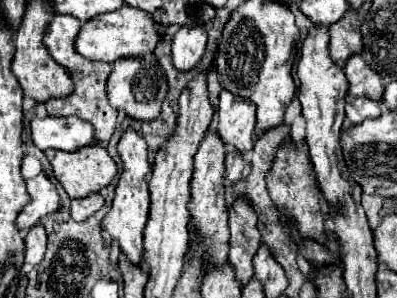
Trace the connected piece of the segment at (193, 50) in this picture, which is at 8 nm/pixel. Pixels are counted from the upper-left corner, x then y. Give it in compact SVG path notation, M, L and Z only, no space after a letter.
M180 27L172 37L172 63L178 71L190 71L206 51L204 27Z

